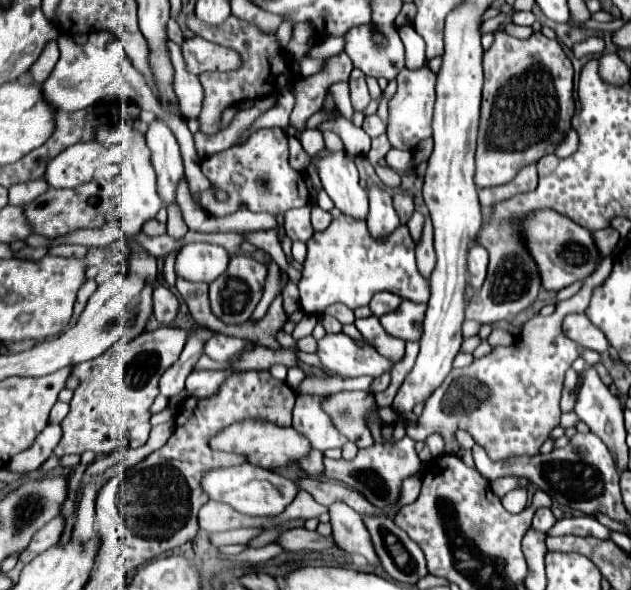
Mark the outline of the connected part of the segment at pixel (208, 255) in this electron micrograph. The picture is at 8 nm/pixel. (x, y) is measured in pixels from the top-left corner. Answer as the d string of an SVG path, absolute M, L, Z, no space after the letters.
M187 243L177 253L177 277L193 283L213 283L229 263L229 253L211 243Z

